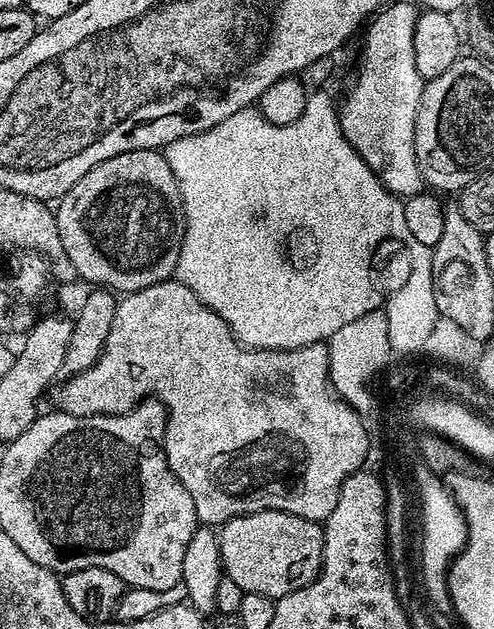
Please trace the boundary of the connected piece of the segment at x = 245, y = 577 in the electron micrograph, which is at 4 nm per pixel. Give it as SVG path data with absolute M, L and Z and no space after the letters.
M283 511L232 517L218 531L225 578L236 581L244 593L260 593L275 601L308 585L322 567L322 528L321 522Z

